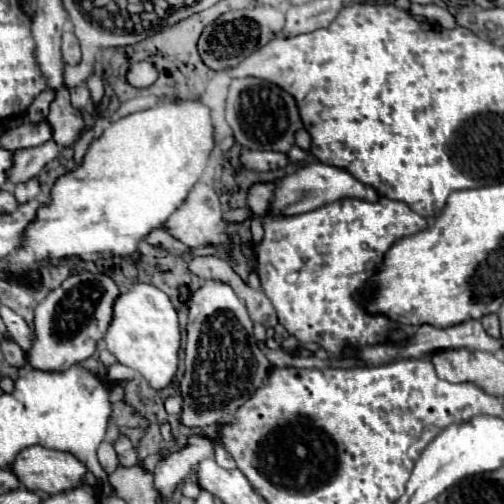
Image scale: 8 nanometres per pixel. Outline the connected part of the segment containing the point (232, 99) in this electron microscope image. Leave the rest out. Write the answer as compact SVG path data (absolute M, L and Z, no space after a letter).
M232 79L228 95L228 125L234 131L234 139L246 149L258 151L278 151L288 153L294 145L294 135L302 127L296 101L290 93L282 91L278 85L256 79Z

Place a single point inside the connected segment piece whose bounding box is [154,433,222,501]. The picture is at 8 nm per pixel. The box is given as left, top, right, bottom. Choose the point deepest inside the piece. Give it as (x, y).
(174, 469)

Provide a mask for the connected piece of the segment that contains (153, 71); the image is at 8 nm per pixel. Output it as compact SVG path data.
M140 61L140 63L132 63L128 73L126 73L126 79L132 87L136 89L146 89L150 85L156 83L158 79L158 69L154 63L150 61Z

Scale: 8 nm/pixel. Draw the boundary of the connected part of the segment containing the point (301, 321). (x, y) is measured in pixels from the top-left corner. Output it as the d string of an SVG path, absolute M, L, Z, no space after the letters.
M380 197L376 203L362 199L340 199L318 207L302 215L274 215L264 217L264 239L256 249L258 277L262 291L272 301L278 321L300 343L318 343L330 355L340 355L344 347L366 347L382 343L392 333L392 321L380 313L368 313L358 293L370 289L370 277L374 277L386 251L400 239L426 229L424 217L414 213L404 201L392 201Z

